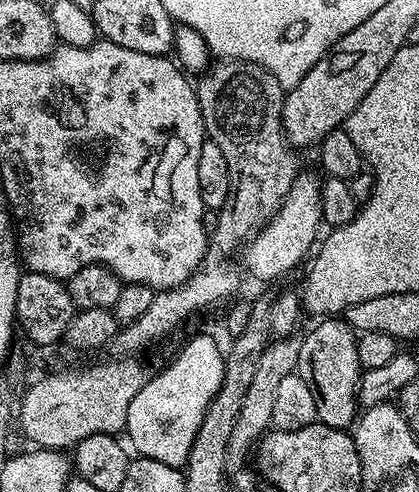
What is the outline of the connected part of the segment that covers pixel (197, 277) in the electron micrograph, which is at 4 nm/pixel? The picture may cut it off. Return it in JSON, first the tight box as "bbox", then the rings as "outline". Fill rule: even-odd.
{"bbox":[110,60,302,356],"outline":[[[220,60],[209,65],[199,78],[200,83],[197,81],[194,89],[198,108],[202,112],[204,132],[211,142],[222,148],[222,156],[226,156],[226,168],[230,168],[230,192],[226,196],[226,204],[222,204],[219,211],[218,228],[209,237],[203,262],[182,284],[157,292],[150,308],[146,308],[146,312],[142,312],[134,324],[117,329],[116,336],[110,343],[110,350],[116,356],[140,356],[147,346],[162,341],[167,334],[174,333],[187,318],[194,317],[196,310],[208,310],[219,302],[227,303],[233,297],[231,294],[240,286],[240,274],[236,271],[235,264],[224,262],[224,258],[230,257],[236,249],[239,251],[275,217],[296,178],[302,173],[300,162],[296,159],[297,151],[288,145],[288,139],[284,136],[282,108],[286,90],[278,84],[278,80],[274,80],[270,71],[253,62]]]}

